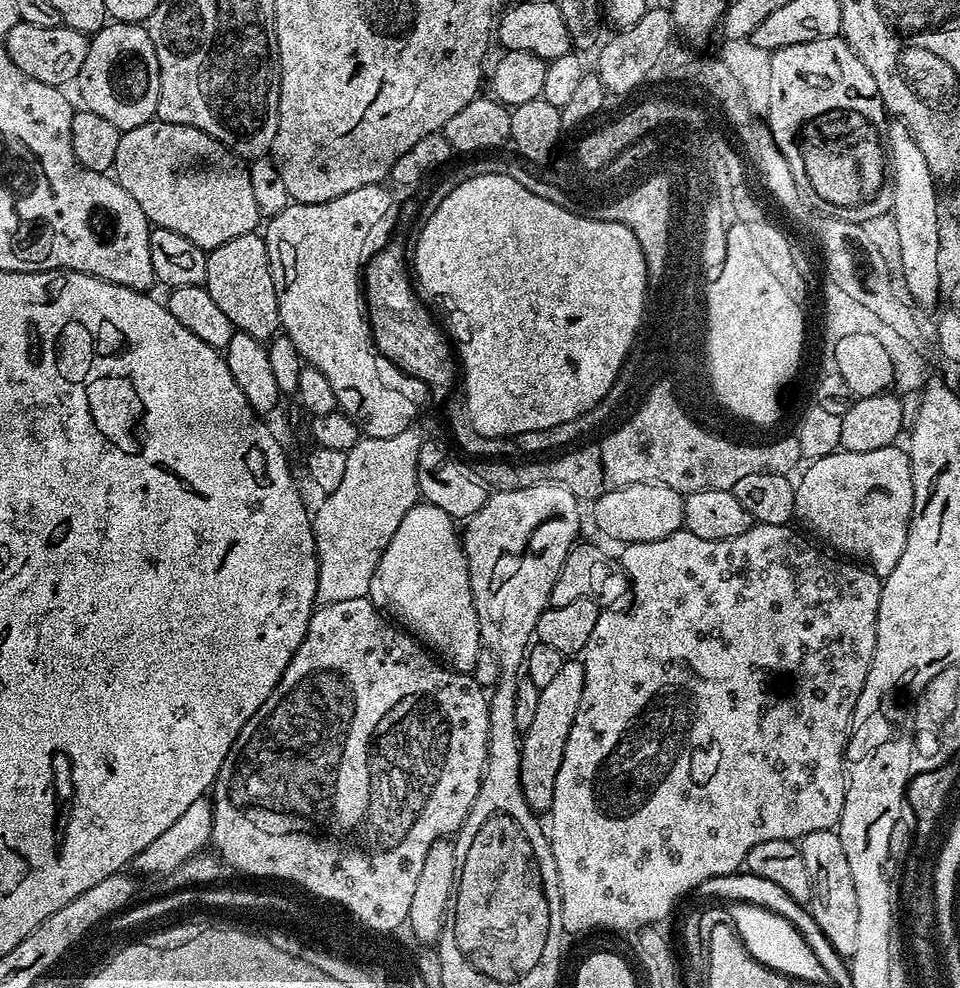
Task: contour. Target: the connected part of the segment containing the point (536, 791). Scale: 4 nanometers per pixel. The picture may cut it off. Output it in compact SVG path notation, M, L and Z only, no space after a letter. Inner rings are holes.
M576 658L565 659L562 670L558 670L547 686L540 688L538 707L530 721L530 730L523 733L520 742L520 785L526 802L537 814L547 813L554 802L554 778L558 778L558 766L562 766L562 750L566 750L566 738L570 738L570 726L574 726L574 714L578 714L578 702L582 702L585 682L583 663Z

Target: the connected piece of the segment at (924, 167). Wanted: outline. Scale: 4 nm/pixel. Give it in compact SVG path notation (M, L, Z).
M899 122L890 124L886 128L886 164L890 169L890 184L892 180L892 224L896 227L896 244L900 247L900 272L904 275L907 299L917 309L932 308L942 300L937 265L938 181L910 130Z

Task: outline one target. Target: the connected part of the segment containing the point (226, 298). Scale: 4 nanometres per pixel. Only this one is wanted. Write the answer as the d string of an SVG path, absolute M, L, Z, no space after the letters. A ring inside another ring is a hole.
M247 232L211 249L206 266L206 287L210 298L214 298L214 303L224 311L226 318L230 318L235 331L265 342L281 331L278 298L263 235Z

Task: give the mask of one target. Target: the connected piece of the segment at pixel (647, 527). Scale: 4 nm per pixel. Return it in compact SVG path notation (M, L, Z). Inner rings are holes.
M627 484L621 488L608 488L591 505L592 520L600 532L605 532L612 540L620 540L621 545L634 542L654 542L684 528L684 496L665 484Z

